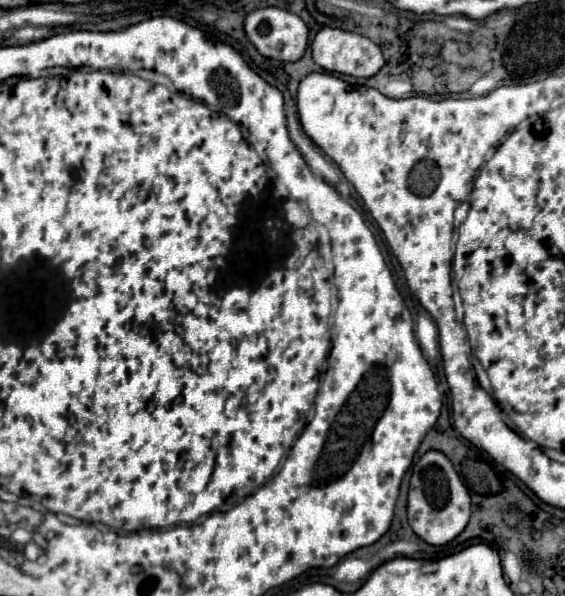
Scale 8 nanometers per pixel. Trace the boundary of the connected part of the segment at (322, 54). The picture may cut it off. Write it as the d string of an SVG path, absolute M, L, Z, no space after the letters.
M324 27L322 31L318 31L318 35L312 43L312 59L314 63L318 63L326 71L352 75L352 77L372 77L384 65L384 57L382 57L380 47L374 45L370 39L358 33L332 29L332 27Z

